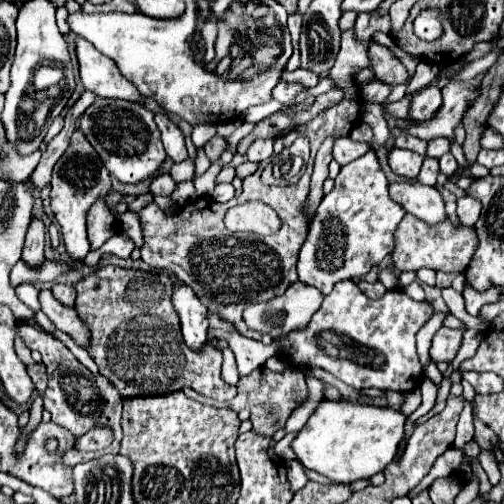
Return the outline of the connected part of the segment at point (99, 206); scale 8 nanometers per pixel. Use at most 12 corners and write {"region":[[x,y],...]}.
{"region":[[104,200],[88,212],[90,248],[98,250],[116,232]]}

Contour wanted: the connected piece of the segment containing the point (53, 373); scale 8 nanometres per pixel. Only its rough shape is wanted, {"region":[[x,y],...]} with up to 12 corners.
{"region":[[18,328],[42,354],[44,408],[76,438],[106,426],[101,451],[68,450],[65,466],[116,454],[122,396],[54,336]]}

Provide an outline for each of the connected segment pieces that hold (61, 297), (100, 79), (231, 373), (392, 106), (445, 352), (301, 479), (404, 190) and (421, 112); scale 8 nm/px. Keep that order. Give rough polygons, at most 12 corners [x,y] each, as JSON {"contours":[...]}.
{"contours":[[[54,284],[52,294],[64,306],[74,306],[74,286]],[[76,38],[80,78],[98,98],[144,104],[114,62]],[[224,348],[222,378],[236,386],[240,380],[230,348]],[[408,96],[390,102],[388,112],[396,118],[408,118]],[[440,328],[434,334],[430,356],[452,362],[464,330]],[[297,459],[288,461],[287,476],[292,490],[309,481],[306,467]],[[390,182],[394,202],[426,224],[446,218],[434,186]],[[428,86],[412,96],[410,118],[428,120],[440,110],[440,88]]]}

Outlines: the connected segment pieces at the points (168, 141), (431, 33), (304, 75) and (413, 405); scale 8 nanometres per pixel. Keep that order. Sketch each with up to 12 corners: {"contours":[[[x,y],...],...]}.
{"contours":[[[156,114],[168,158],[186,160],[182,130],[168,116]],[[422,10],[414,34],[426,42],[440,38],[438,10]],[[298,68],[284,72],[282,80],[316,86],[318,76]],[[420,390],[404,396],[400,412],[410,416],[420,406]]]}

